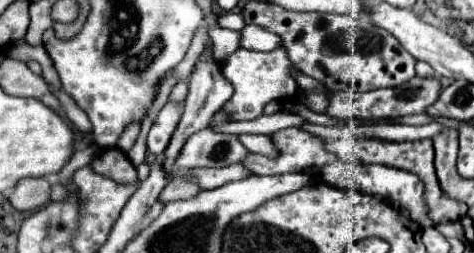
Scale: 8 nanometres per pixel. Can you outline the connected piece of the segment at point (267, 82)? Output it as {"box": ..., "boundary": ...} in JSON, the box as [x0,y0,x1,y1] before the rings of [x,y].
{"box":[220,44,300,120],"boundary":[[[282,44],[272,52],[238,48],[220,64],[220,70],[224,78],[234,86],[234,94],[224,106],[224,110],[232,116],[232,120],[253,120],[263,114],[264,106],[268,102],[296,98],[300,94],[300,86],[292,76],[294,64],[290,64],[290,60],[286,58],[286,48]]]}

